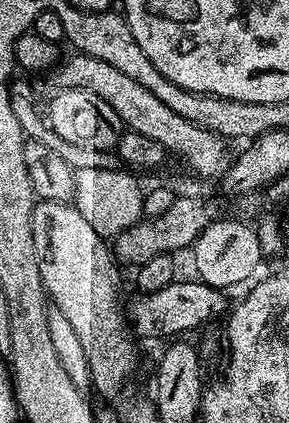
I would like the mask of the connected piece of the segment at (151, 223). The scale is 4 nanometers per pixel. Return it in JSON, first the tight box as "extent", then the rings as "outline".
{"extent":[114,196,222,264],"outline":[[[177,196],[170,208],[167,208],[162,215],[145,217],[133,224],[128,230],[116,235],[114,238],[115,257],[121,263],[136,262],[135,264],[143,264],[159,254],[184,249],[187,251],[195,243],[201,231],[219,219],[221,214],[222,212],[212,202],[203,202],[200,198]]]}

